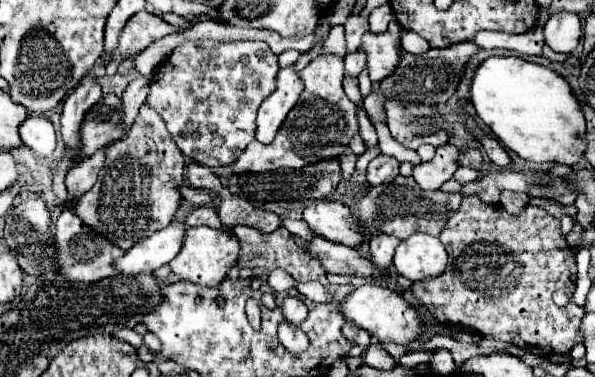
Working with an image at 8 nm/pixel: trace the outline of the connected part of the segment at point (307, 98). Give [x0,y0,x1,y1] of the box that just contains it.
[231,56,359,172]

